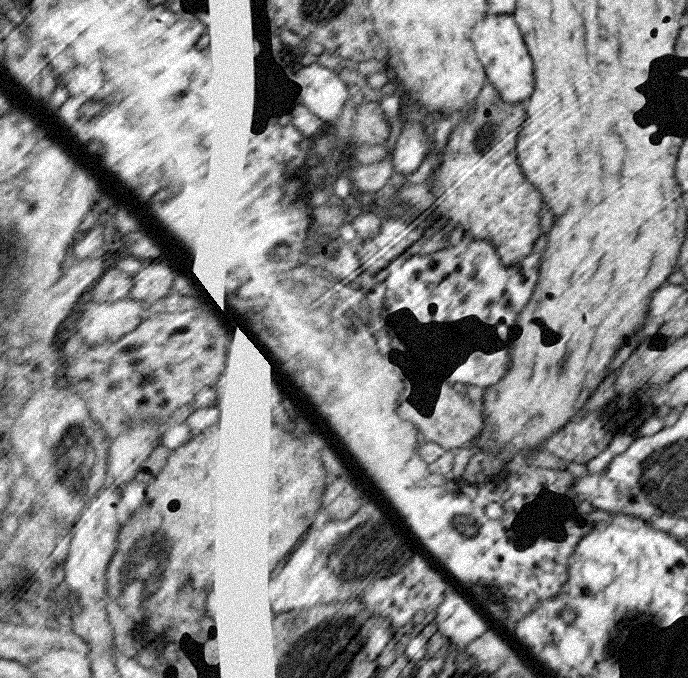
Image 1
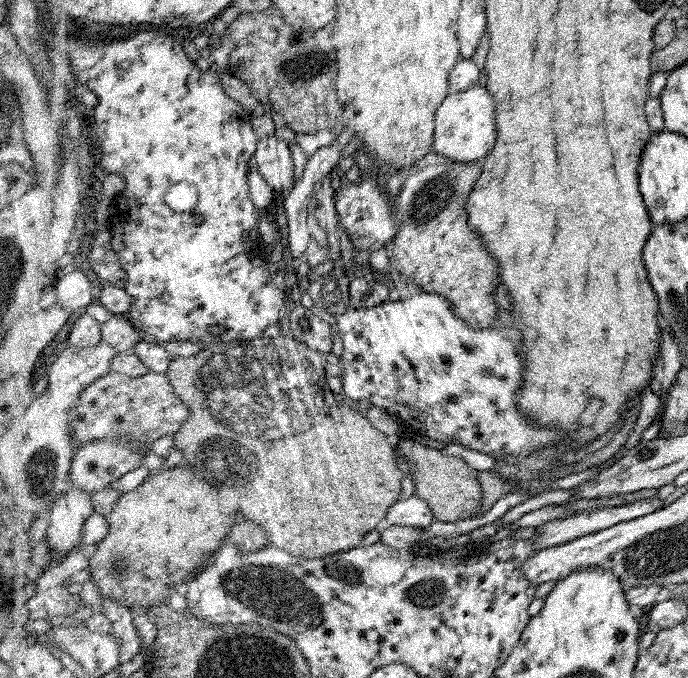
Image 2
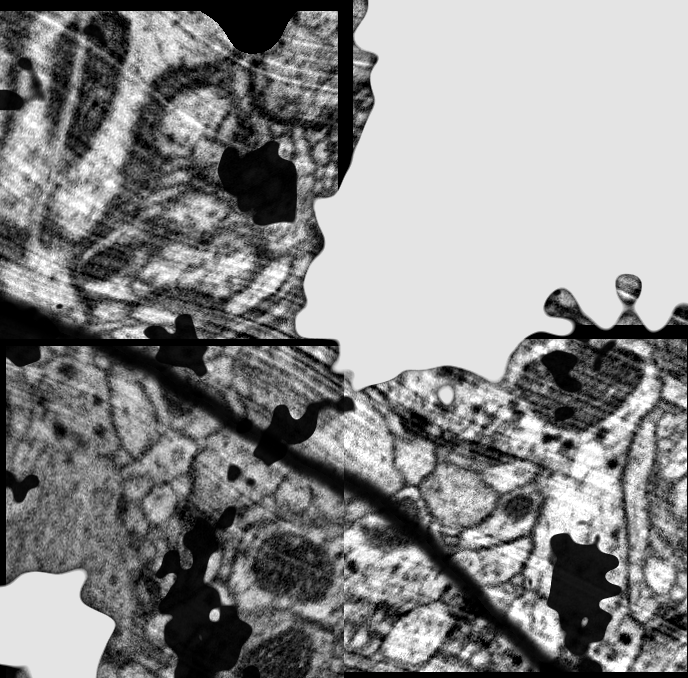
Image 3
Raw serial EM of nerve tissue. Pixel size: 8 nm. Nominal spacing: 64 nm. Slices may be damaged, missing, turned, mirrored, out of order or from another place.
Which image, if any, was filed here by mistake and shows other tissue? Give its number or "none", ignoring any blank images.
none

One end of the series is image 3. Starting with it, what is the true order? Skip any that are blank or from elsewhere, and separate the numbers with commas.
3, 2, 1

